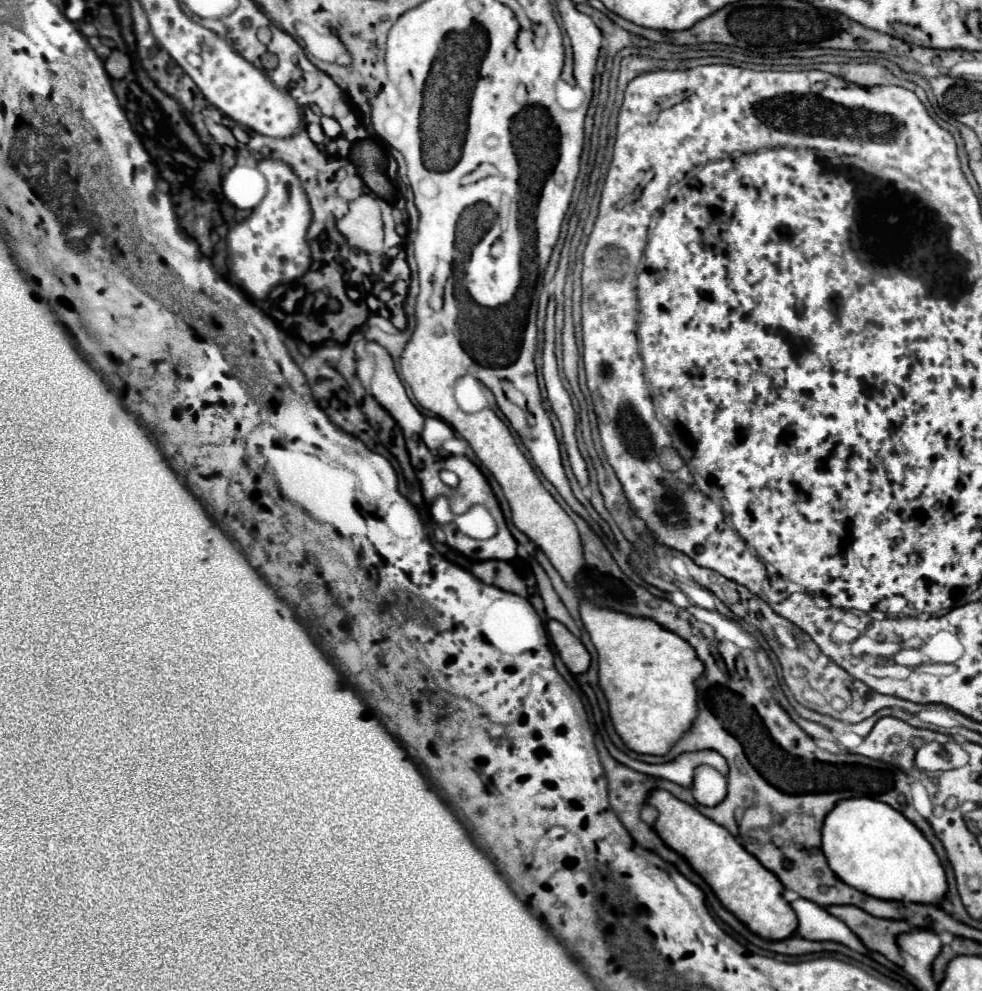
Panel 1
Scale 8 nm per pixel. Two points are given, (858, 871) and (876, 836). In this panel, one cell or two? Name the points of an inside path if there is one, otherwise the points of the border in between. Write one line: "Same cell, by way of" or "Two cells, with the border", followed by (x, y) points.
Same cell, by way of (860, 863)

